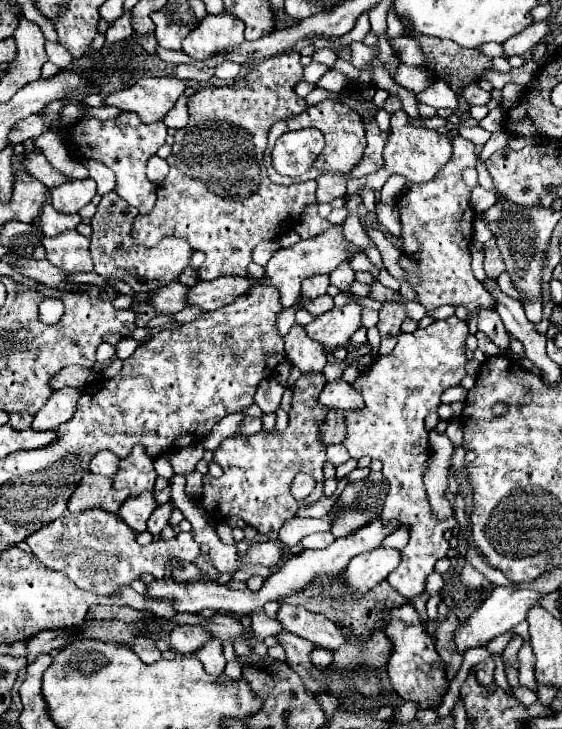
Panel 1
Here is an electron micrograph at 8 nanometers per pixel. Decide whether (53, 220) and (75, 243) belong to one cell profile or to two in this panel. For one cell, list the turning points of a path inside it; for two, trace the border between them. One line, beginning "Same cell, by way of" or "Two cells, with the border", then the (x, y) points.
Two cells, with the border (45, 237), (58, 237), (58, 235), (61, 235), (62, 233), (65, 233), (68, 230), (76, 229)

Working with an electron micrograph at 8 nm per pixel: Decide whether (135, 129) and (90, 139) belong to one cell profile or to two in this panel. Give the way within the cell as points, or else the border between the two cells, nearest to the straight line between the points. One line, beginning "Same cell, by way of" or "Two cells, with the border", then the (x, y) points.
Same cell, by way of (120, 142), (104, 146)

